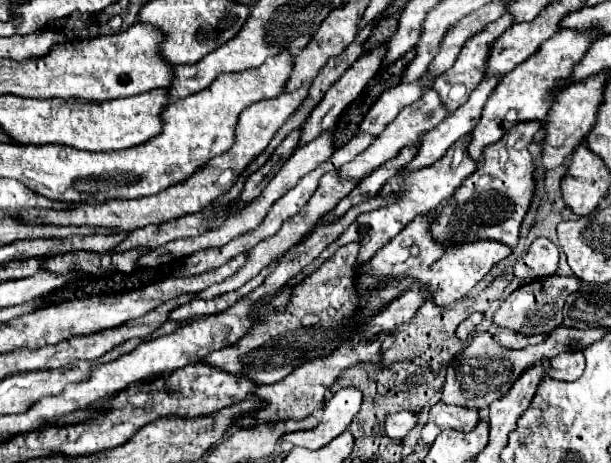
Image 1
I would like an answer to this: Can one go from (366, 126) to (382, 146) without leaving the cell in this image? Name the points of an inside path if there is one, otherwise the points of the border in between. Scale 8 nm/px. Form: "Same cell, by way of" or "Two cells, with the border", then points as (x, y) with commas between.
Two cells, with the border (377, 137), (396, 119), (396, 116), (406, 106), (413, 104), (425, 95), (425, 90)

